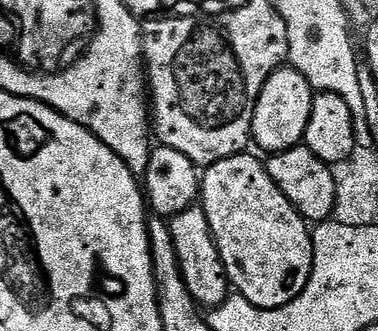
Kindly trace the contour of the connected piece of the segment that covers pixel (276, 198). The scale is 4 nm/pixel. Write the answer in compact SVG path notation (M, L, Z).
M241 154L207 165L202 172L202 207L210 222L218 254L222 258L228 283L246 302L259 308L274 310L294 302L312 273L314 250L309 221L282 194L270 178L265 161L259 155Z

